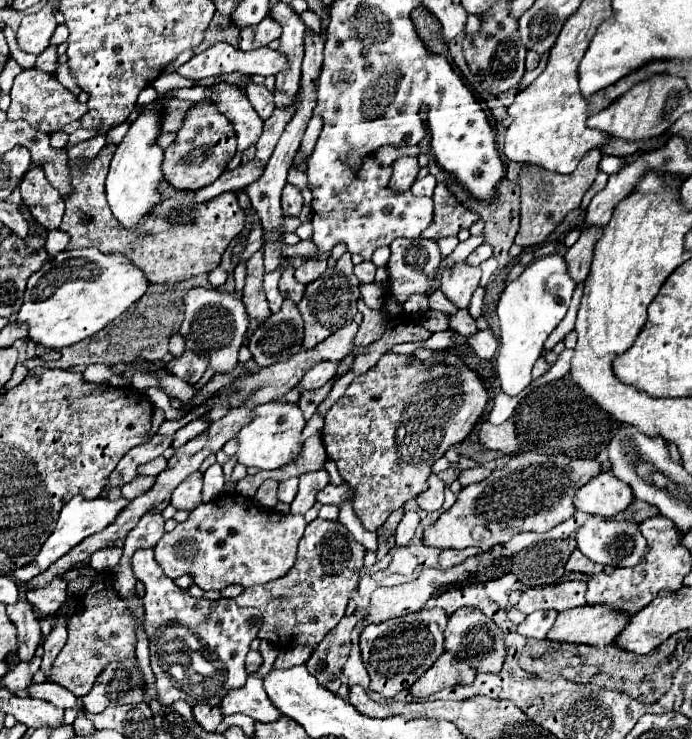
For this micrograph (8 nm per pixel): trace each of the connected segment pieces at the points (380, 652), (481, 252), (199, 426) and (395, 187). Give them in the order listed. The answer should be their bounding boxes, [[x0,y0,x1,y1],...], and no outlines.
[[361,608,447,698],[467,244,493,266],[173,420,207,450],[389,156,419,192]]

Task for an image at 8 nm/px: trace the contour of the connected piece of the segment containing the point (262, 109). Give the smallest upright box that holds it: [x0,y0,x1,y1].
[247,84,275,120]

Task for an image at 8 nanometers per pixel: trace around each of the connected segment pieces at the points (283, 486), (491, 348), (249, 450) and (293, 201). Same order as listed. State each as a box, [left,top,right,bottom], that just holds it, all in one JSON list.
[[277,478,297,502],[467,330,499,360],[235,402,305,468],[281,184,303,216]]

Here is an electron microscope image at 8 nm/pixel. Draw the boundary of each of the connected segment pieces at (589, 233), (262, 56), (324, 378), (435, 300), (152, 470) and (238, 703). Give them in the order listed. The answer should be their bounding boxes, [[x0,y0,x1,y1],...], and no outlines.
[[565,228,603,282],[177,42,289,80],[297,362,337,392],[429,290,457,314],[139,456,167,476],[219,676,281,722]]

